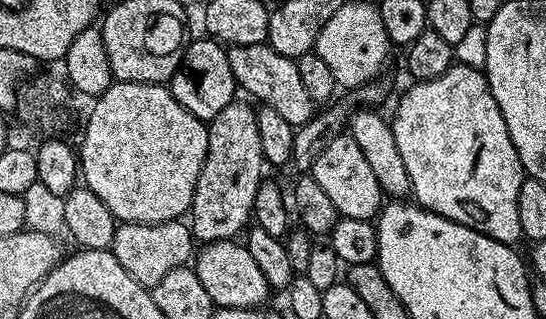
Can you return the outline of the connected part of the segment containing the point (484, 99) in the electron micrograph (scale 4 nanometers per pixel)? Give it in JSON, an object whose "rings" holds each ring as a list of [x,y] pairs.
{"rings":[[[452,64],[437,79],[414,81],[411,86],[398,100],[397,111],[391,114],[391,125],[395,132],[395,145],[399,147],[403,165],[407,167],[409,188],[416,205],[483,232],[496,242],[520,243],[521,161],[515,152],[515,144],[511,144],[507,120],[503,120],[503,112],[499,112],[499,104],[495,104],[495,96],[491,96],[484,73],[476,66]]]}

